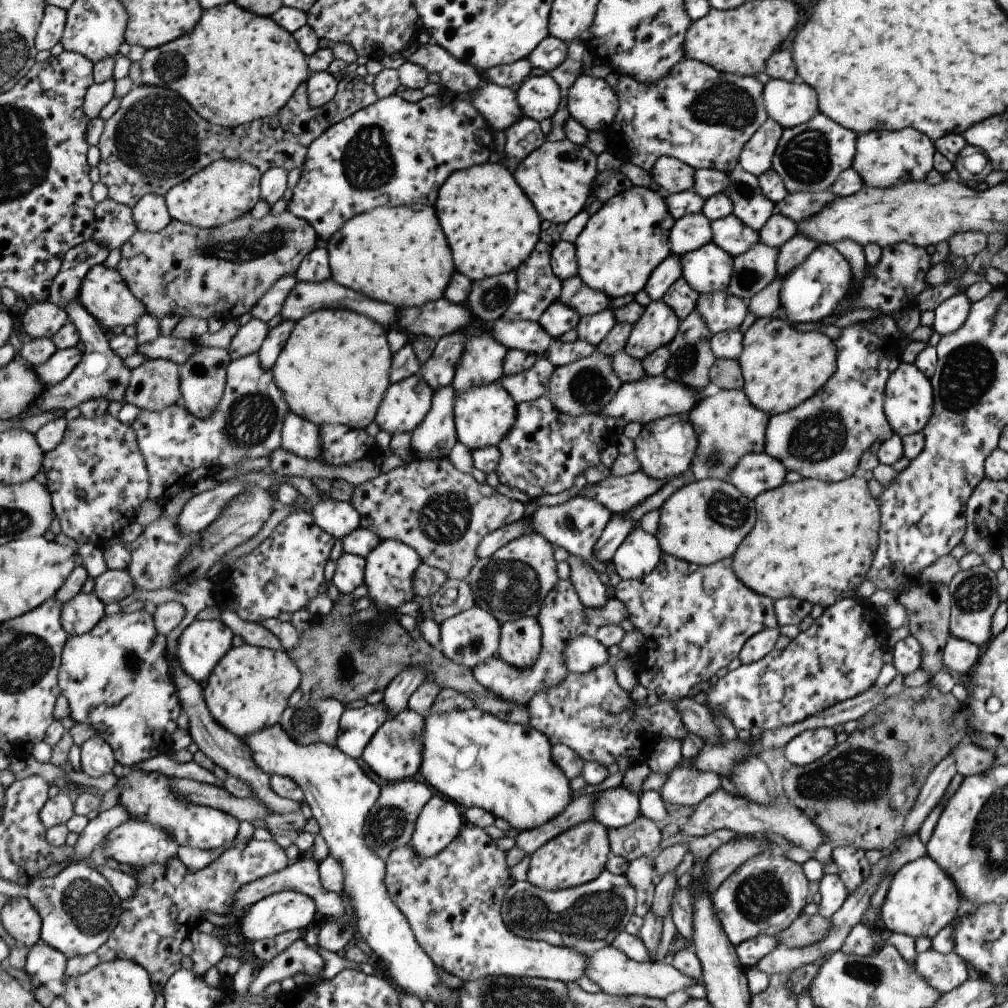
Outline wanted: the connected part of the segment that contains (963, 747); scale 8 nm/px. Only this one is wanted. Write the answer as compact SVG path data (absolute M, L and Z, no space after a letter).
M964 740L951 750L951 756L955 760L955 772L963 778L986 772L997 754L989 754L989 750Z

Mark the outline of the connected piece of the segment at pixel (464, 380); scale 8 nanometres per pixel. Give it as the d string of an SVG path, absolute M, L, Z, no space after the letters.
M472 325L463 329L467 342L463 344L463 354L455 366L450 386L454 392L467 390L471 386L484 386L497 382L502 376L502 361L506 349L487 336L486 332Z

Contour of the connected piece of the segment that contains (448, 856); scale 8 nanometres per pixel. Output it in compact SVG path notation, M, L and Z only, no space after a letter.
M465 826L461 832L436 856L419 858L411 846L391 850L385 858L385 890L393 900L395 908L405 916L419 947L441 969L463 982L475 982L489 976L503 978L533 978L575 982L585 975L587 957L567 946L551 946L539 940L527 940L514 936L507 930L499 912L503 894L515 882L505 864L505 852L497 850L495 840L485 830Z

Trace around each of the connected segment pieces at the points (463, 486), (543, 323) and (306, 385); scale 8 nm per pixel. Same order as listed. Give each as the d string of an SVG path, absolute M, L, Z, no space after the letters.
M415 457L413 461L393 468L386 474L353 486L349 504L359 516L359 528L373 532L379 540L392 539L407 544L421 560L421 563L437 568L445 574L446 579L466 580L475 562L475 546L489 532L507 524L513 524L523 518L525 505L517 500L509 500L498 494L486 483L479 484L470 474L461 474L451 465L448 458L429 460Z
M556 299L545 308L545 311L539 316L537 322L552 339L558 339L570 329L575 329L579 318L569 306L561 304Z
M322 308L294 321L270 369L273 384L281 392L289 412L317 427L337 424L351 429L365 429L374 422L379 402L390 386L388 379L392 354L387 348L386 333L387 330L373 320L344 309Z

